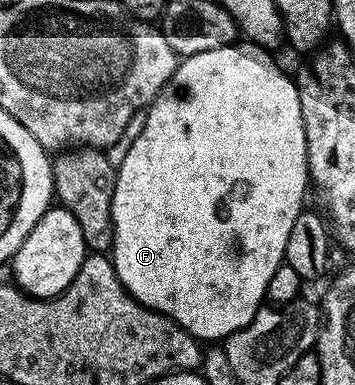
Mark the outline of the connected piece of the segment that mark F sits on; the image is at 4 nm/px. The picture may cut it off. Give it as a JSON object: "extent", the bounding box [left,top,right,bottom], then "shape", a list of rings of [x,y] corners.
{"extent":[109,44,309,340],"shape":[[[251,44],[209,48],[209,52],[186,55],[175,69],[167,87],[147,107],[141,132],[137,140],[133,140],[127,147],[125,160],[121,160],[115,172],[111,209],[113,244],[109,257],[115,265],[117,276],[132,298],[137,299],[142,306],[156,310],[166,318],[172,318],[178,326],[185,327],[188,334],[196,340],[226,340],[251,323],[259,307],[264,305],[273,272],[277,272],[277,268],[284,265],[289,232],[293,232],[293,220],[297,220],[297,216],[305,209],[303,197],[307,194],[307,186],[309,190],[309,175],[299,88],[294,77],[290,73],[287,75],[271,58],[274,57],[263,47]]]}

